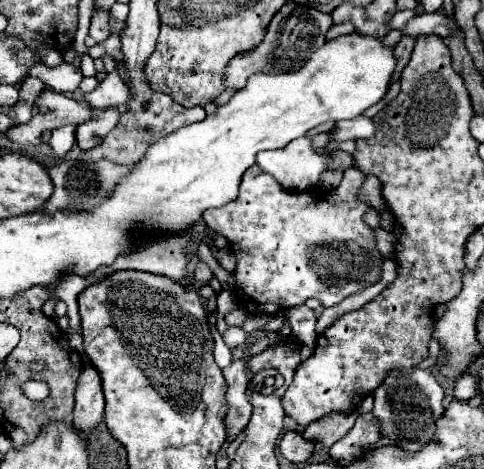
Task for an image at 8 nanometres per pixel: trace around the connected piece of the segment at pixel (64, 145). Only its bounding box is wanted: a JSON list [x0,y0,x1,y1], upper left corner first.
[48,125,76,159]

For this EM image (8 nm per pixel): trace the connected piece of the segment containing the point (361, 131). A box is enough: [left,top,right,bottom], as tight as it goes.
[330,115,376,141]

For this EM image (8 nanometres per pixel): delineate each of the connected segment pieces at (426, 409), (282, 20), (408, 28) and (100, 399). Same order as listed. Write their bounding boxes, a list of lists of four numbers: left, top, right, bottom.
[[372,367,444,451],[224,1,332,91],[402,13,456,37],[74,363,104,433]]

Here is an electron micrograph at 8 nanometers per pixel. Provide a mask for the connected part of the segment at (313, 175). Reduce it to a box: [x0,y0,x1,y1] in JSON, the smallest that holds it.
[256,137,328,191]

